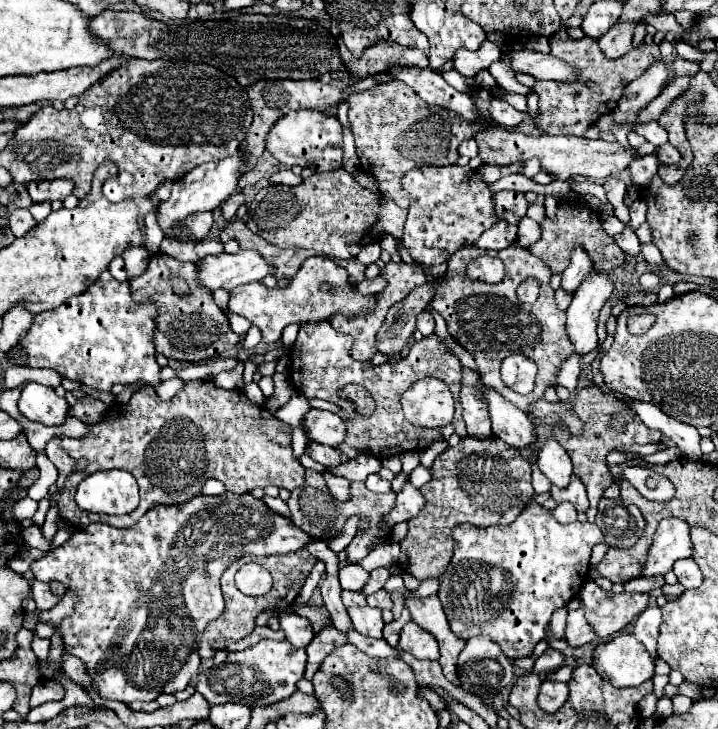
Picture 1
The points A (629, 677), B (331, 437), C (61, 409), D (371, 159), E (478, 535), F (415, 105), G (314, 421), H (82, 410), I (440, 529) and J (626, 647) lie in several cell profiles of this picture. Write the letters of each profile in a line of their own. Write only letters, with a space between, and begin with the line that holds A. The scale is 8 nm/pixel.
A J
B G
C
D F
E
H
I

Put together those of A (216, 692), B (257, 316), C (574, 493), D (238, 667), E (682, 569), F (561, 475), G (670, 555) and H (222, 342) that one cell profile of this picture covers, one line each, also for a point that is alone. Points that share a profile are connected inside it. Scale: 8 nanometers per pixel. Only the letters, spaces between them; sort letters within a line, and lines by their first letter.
A D
B
C
E
F
G
H

